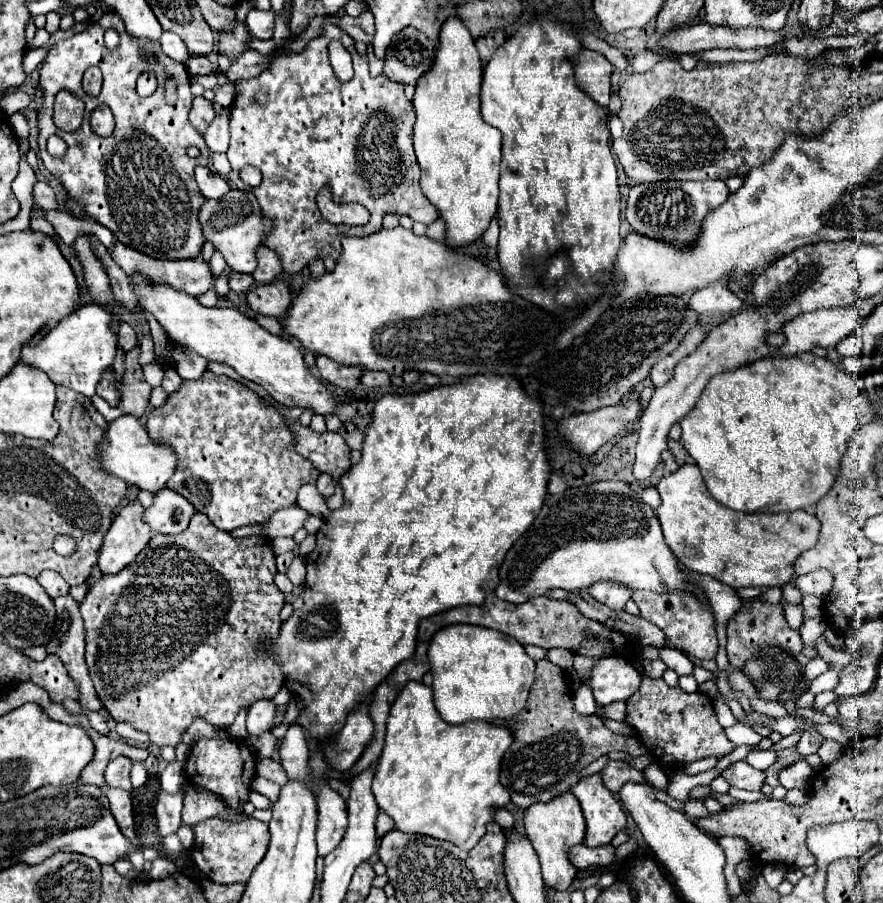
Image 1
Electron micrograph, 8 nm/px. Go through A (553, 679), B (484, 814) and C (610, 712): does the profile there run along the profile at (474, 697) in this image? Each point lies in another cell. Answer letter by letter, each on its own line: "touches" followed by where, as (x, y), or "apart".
A: touches (528, 693)
B: touches (445, 719)
C: apart

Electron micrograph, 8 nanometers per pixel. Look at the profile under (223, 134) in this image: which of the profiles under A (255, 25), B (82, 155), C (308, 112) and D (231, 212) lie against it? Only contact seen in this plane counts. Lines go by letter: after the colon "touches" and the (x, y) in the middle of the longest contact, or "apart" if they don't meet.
A: apart
B: touches (207, 145)
C: touches (229, 129)
D: apart

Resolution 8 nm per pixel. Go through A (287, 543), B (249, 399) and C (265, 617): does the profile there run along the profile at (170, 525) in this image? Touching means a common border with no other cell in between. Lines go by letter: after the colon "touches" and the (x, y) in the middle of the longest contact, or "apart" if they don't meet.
A: apart
B: touches (184, 497)
C: touches (177, 533)

